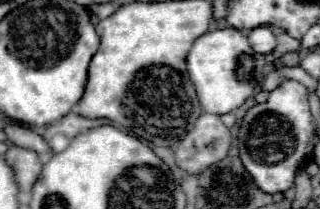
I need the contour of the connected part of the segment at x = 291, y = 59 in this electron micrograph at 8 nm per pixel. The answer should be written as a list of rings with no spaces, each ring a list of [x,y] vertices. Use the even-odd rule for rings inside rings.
[[[289,51],[285,55],[281,55],[279,59],[275,59],[273,63],[277,69],[279,67],[297,67],[299,65],[299,51]]]

